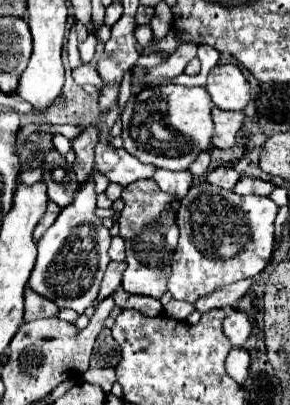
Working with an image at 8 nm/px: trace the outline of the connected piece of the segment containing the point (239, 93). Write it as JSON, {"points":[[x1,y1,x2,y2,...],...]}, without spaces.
{"points":[[215,65,207,79,213,103,225,111,243,111,251,99,251,85,237,65]]}

